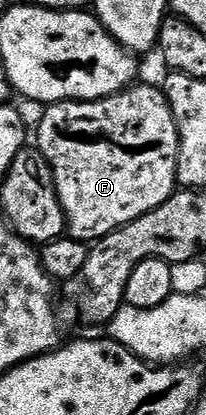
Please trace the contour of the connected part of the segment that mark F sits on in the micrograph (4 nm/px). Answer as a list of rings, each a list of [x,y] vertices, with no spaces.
[[[141,84],[128,88],[126,92],[119,92],[116,96],[107,96],[102,101],[68,100],[61,104],[50,105],[44,111],[47,113],[39,120],[39,141],[37,141],[37,147],[53,170],[57,198],[59,199],[59,204],[63,207],[65,228],[73,240],[82,240],[84,242],[101,240],[113,230],[117,230],[121,226],[125,226],[129,222],[149,214],[154,208],[160,208],[177,191],[175,171],[177,170],[177,154],[179,153],[179,135],[177,134],[177,126],[173,122],[173,110],[165,98],[162,87],[155,86],[155,88],[150,88],[147,84]]]

